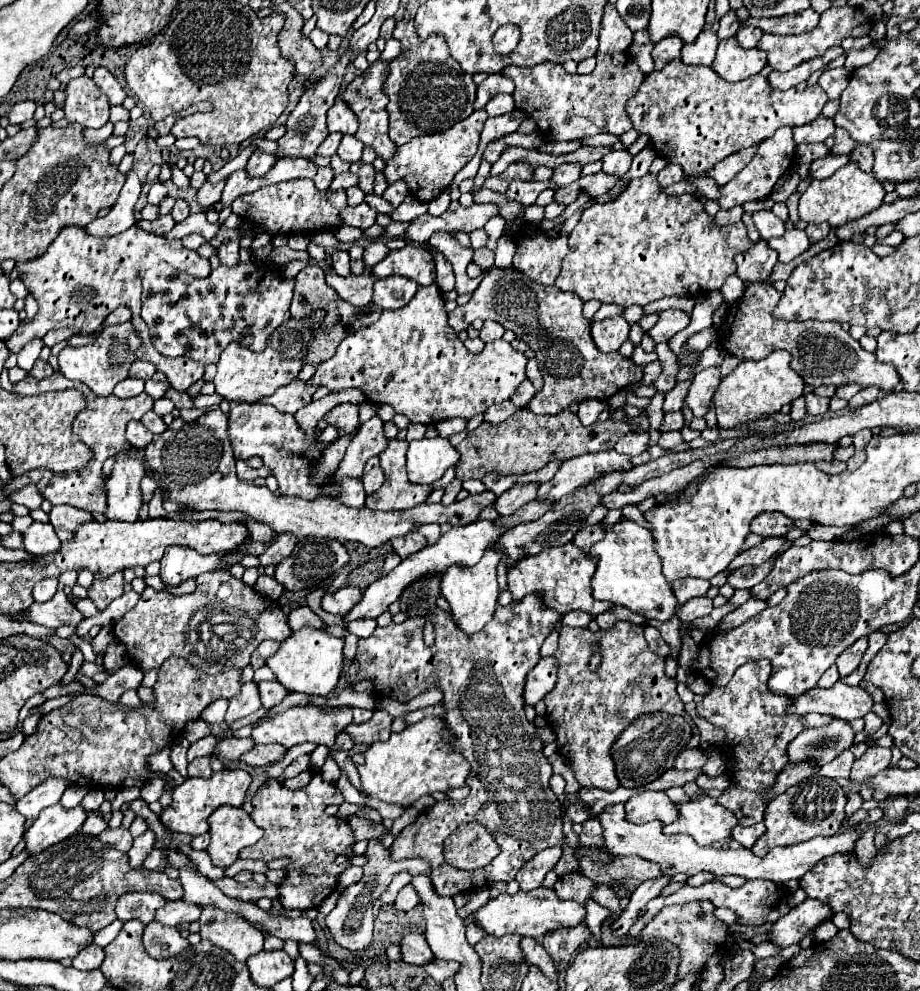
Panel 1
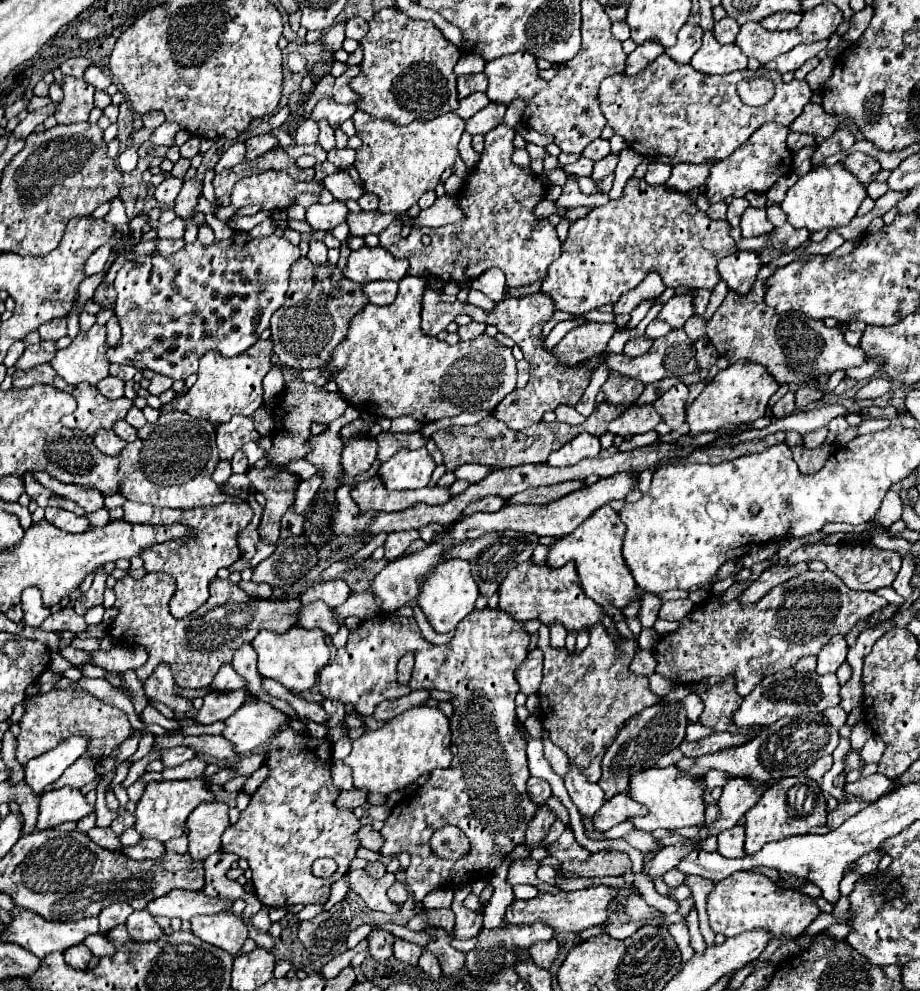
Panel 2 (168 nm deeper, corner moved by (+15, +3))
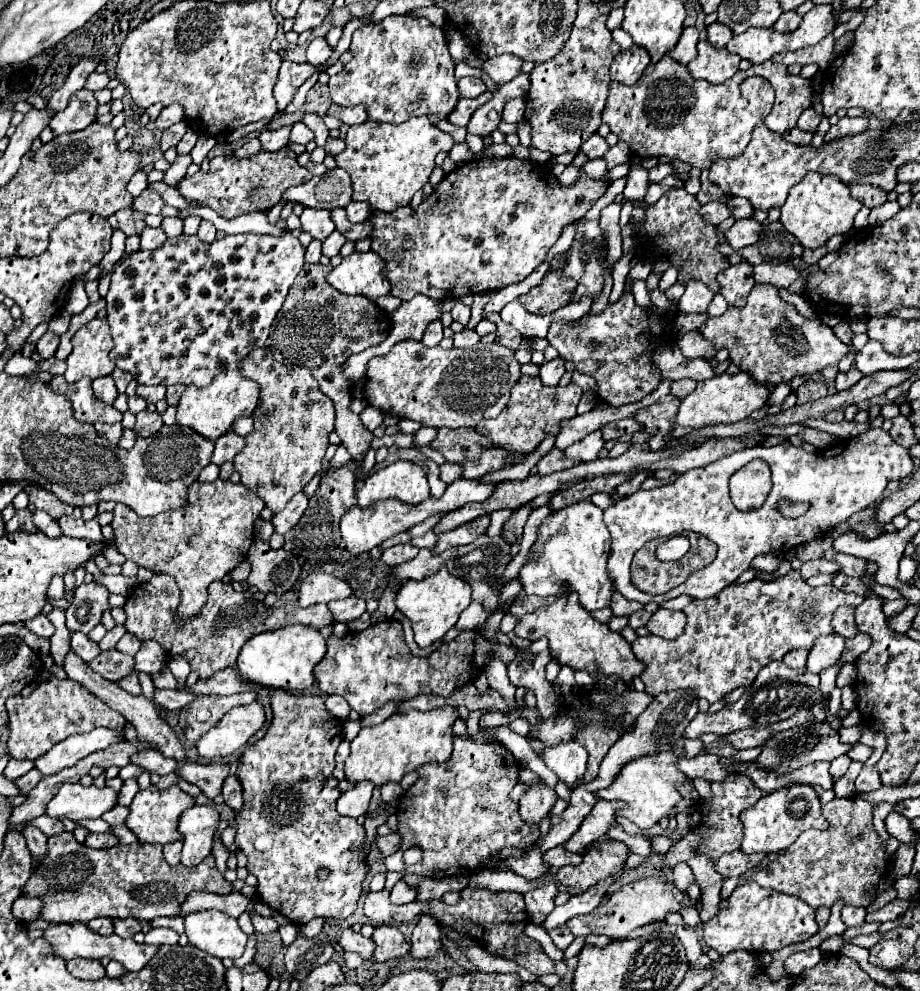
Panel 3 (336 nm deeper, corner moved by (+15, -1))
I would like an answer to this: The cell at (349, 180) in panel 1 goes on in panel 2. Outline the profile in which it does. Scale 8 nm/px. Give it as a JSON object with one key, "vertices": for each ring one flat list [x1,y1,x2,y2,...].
{"vertices":[[322,162,322,164,314,164,314,170,316,170,316,176,314,176,314,180,318,180,318,182,322,182,324,180,324,176,328,176,328,174,334,174,338,168,332,164,332,162]]}

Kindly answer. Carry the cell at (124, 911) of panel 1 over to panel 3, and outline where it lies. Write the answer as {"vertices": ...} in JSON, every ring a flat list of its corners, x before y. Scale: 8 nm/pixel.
{"vertices":[[100,916,100,918,96,918,96,920,90,920,88,926,90,926,92,930,100,932,100,934,112,934,112,932,114,932,114,918,104,918,104,916]]}

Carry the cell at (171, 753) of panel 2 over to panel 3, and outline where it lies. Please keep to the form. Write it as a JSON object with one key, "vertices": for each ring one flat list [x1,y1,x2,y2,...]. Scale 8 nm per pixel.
{"vertices":[[158,750,138,752,138,754,132,758,132,764,138,764,138,766,142,766,144,770,148,770,148,772,152,772,152,774,158,774,158,776,166,776,166,774,170,774,170,772,176,772,176,768,178,768,178,760,166,758,166,756,160,754]]}

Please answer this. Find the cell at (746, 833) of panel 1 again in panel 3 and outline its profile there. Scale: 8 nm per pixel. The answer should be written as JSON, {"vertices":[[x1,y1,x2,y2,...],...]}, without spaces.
{"vertices":[[734,850,734,852,728,852,728,854,722,854,716,862,716,870,722,874,722,876,740,876,744,874,746,870,758,866,762,862,762,854,744,854,742,850]]}

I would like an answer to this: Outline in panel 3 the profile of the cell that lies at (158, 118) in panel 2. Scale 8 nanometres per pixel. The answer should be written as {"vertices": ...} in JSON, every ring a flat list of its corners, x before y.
{"vertices":[[170,104,170,106,166,106,162,112,160,112,160,116,156,118,156,128,158,130,166,130,166,128,170,128,172,124,176,124,176,122,180,122,180,120,184,120,184,110,182,110,182,106,180,104]]}

